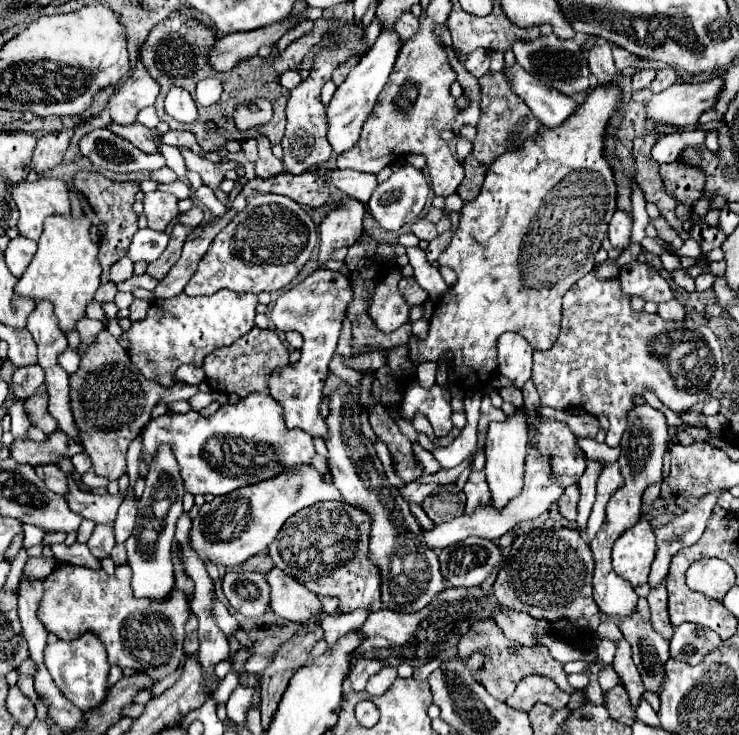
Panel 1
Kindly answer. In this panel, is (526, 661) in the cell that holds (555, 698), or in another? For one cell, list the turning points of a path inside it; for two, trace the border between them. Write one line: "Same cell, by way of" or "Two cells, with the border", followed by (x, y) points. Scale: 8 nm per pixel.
Two cells, with the border (506, 702), (507, 698), (515, 691), (517, 684), (531, 674), (540, 674), (541, 676), (551, 678), (561, 690), (570, 693)

